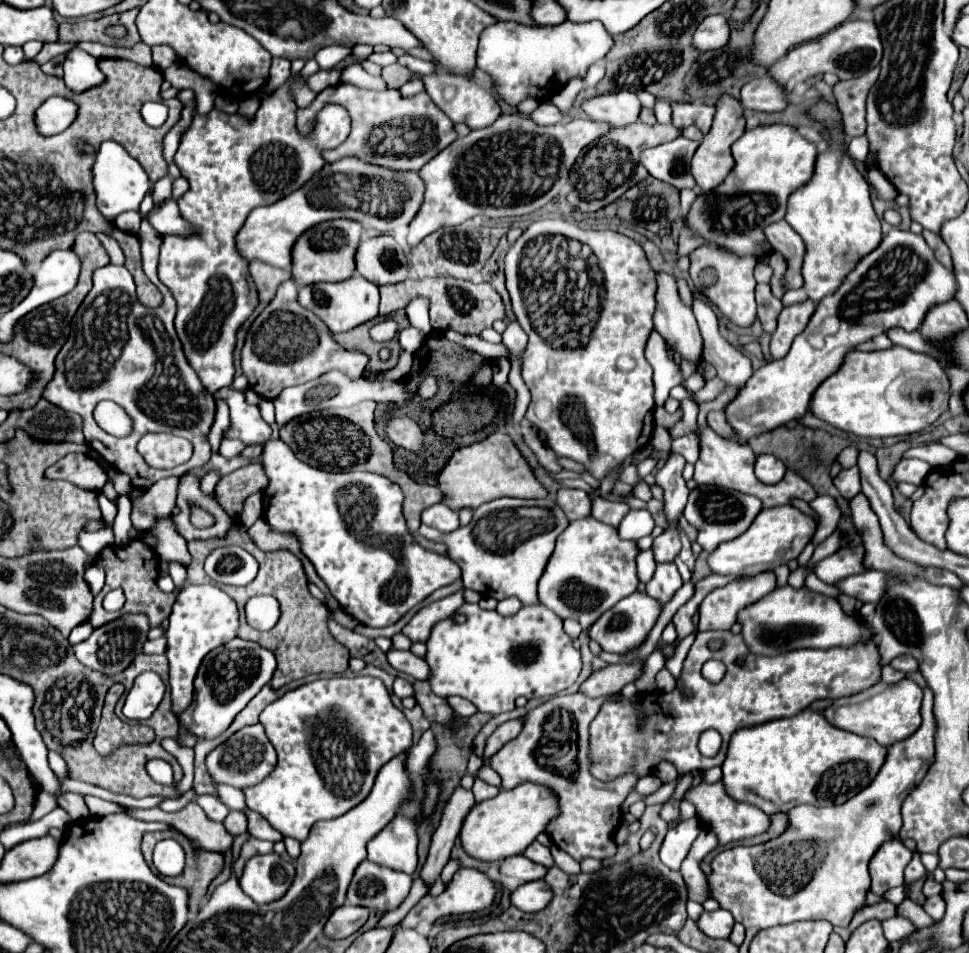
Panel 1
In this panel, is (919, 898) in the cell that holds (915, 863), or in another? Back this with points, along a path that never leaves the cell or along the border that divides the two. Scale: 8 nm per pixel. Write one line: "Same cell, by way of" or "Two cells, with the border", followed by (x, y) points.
Two cells, with the border (909, 898), (910, 885), (915, 883), (925, 875), (927, 875)

